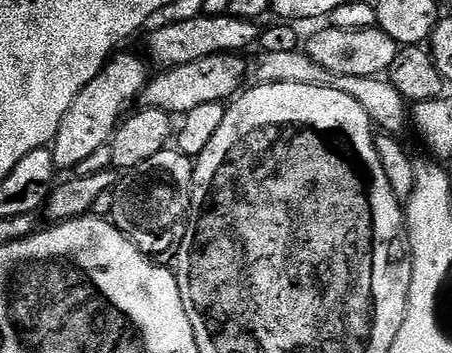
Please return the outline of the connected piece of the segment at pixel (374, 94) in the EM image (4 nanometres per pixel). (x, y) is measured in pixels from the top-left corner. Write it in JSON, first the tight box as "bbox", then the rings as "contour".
{"bbox":[257,50,407,130],"contour":[[[298,50],[291,54],[261,54],[257,60],[257,84],[302,84],[303,86],[323,86],[339,90],[339,94],[347,94],[367,110],[369,119],[381,130],[397,130],[407,120],[407,102],[395,90],[395,86],[388,79],[376,76],[333,76],[323,70],[315,61],[306,56],[304,51]]]}

